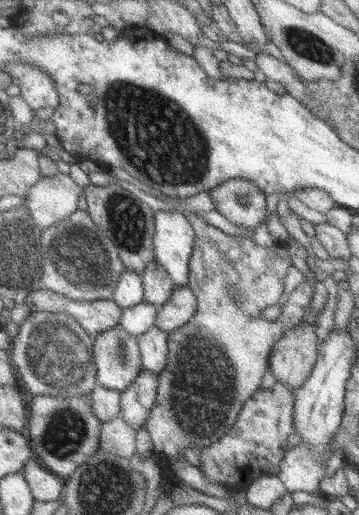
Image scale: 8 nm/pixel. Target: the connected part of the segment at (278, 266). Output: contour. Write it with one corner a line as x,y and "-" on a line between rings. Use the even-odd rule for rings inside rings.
185,212
187,222
193,228
193,250
188,259
188,278
186,288
191,290
196,301
194,314
178,330
167,333
167,362
161,372
157,373
157,388
153,407
150,409
144,426
152,444
153,462
160,470
161,486
164,492
178,482
174,476
173,462
183,460
183,450
191,448
199,452
209,444
217,442
233,426
241,406
260,388
261,377
267,370
269,352
272,345
282,335
301,324
303,308
309,307
312,291
305,281
297,286
281,308
275,321
261,320
260,313
279,301
282,281
287,270
292,266
285,247
265,247
253,243
250,235
231,236
208,224
203,218
-
228,290
237,295
237,302
232,301

